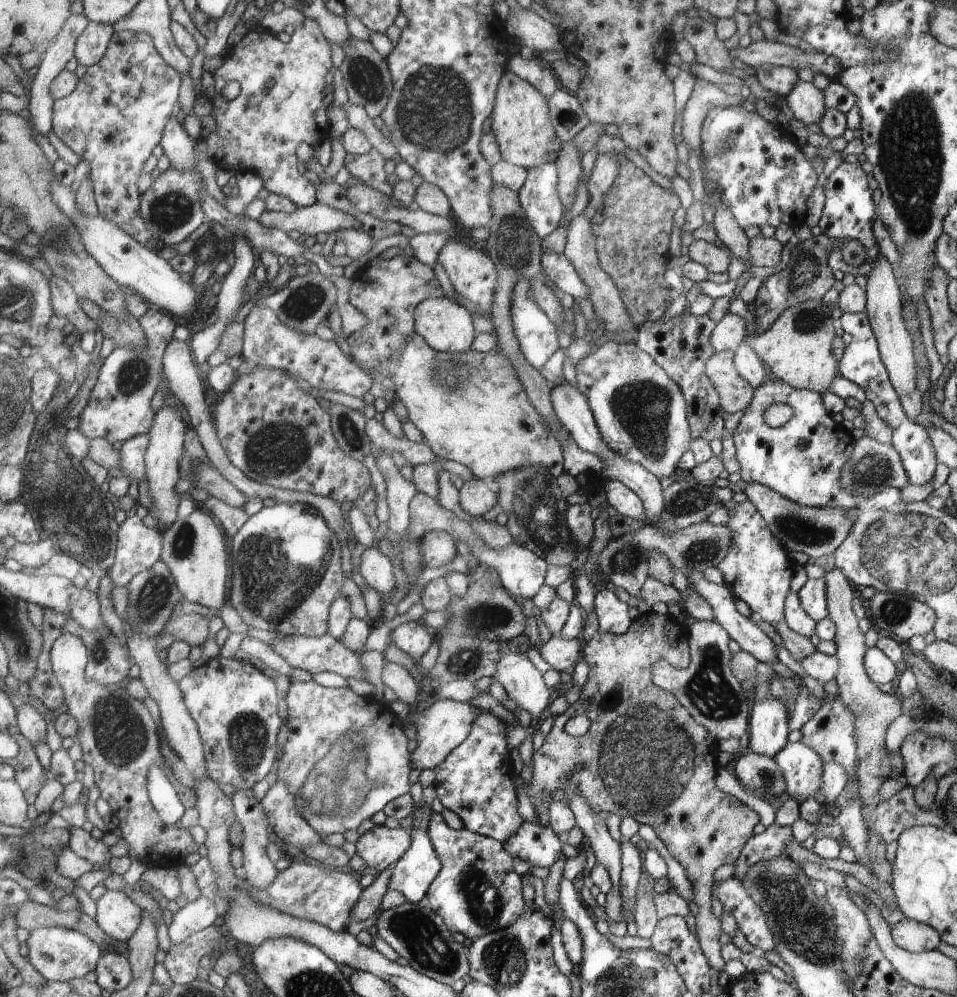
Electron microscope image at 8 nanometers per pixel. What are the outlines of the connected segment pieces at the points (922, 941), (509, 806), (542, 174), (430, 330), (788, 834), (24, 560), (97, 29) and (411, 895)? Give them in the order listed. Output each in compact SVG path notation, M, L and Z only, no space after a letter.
M904 919L891 925L894 942L904 950L914 953L938 950L941 936L931 926Z
M481 710L481 713L478 715L478 718L473 722L470 734L466 737L466 740L462 744L459 744L448 756L434 769L435 772L435 781L433 782L433 787L436 789L437 798L442 802L443 806L452 810L454 814L457 814L462 820L464 827L468 830L474 831L475 833L486 835L487 837L497 838L498 842L502 842L504 839L507 839L510 835L517 833L518 829L521 829L522 818L518 814L518 796L516 796L516 790L512 786L512 768L510 768L510 748L508 748L508 727L507 727L507 740L504 740L504 724L502 720L494 716L492 713Z
M554 163L527 170L528 178L519 190L519 201L532 230L541 238L554 232L564 216L558 192L559 174Z
M446 298L426 299L417 306L415 332L422 335L435 351L459 353L469 351L477 332L472 325L472 315L456 300Z
M772 823L761 834L751 836L743 846L740 856L735 862L735 872L732 877L743 881L747 870L758 861L769 861L775 858L790 858L786 853L788 844L794 840L790 825Z
M42 538L37 543L17 542L9 549L6 558L13 558L23 567L37 569L46 564L56 551L56 545L50 538Z
M89 21L75 44L74 56L78 64L94 66L104 56L113 32L110 25Z
M412 829L411 835L410 848L393 866L388 888L400 891L408 902L419 903L441 872L441 859L428 832Z

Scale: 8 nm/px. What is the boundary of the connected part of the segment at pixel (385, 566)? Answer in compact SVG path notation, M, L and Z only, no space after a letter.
M366 547L361 555L360 574L367 587L375 588L380 596L388 596L395 590L394 568L391 560L374 547Z

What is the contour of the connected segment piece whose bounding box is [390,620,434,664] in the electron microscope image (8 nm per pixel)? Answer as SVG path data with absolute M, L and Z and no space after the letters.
M421 620L410 621L394 628L391 635L396 646L411 656L418 664L418 660L430 648L434 634Z

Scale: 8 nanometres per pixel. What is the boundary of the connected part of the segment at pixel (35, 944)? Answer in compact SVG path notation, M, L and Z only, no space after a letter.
M42 927L29 932L26 941L29 952L27 959L46 981L71 981L83 978L95 970L103 952L84 933L64 927Z

